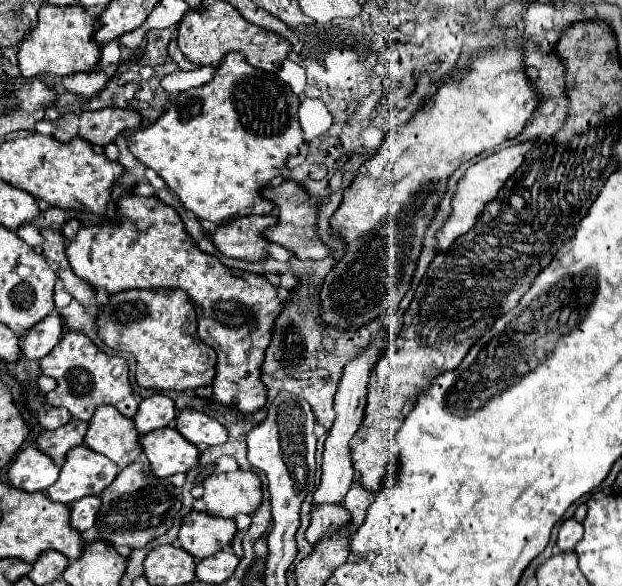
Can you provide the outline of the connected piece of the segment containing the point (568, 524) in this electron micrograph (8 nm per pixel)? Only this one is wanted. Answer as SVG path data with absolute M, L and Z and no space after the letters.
M574 518L570 520L564 520L562 528L560 528L560 534L558 534L558 548L562 552L572 552L574 546L580 542L584 530L582 530L582 524L576 522Z

